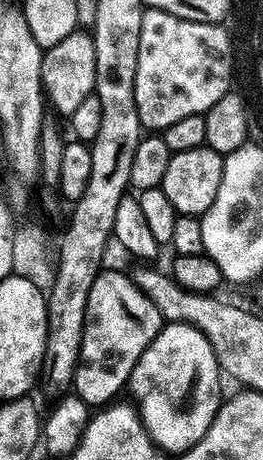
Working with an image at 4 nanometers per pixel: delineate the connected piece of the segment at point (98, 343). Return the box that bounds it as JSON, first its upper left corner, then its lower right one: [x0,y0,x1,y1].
[73,269,165,408]

